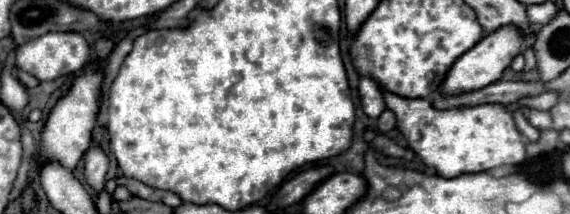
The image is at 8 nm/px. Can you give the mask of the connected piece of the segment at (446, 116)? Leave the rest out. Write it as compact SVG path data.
M384 88L380 90L386 108L396 114L398 128L408 140L408 146L442 178L456 178L468 172L486 172L506 164L522 164L526 160L526 140L518 132L512 114L502 104L472 106L464 110L436 110L430 100L410 100Z

